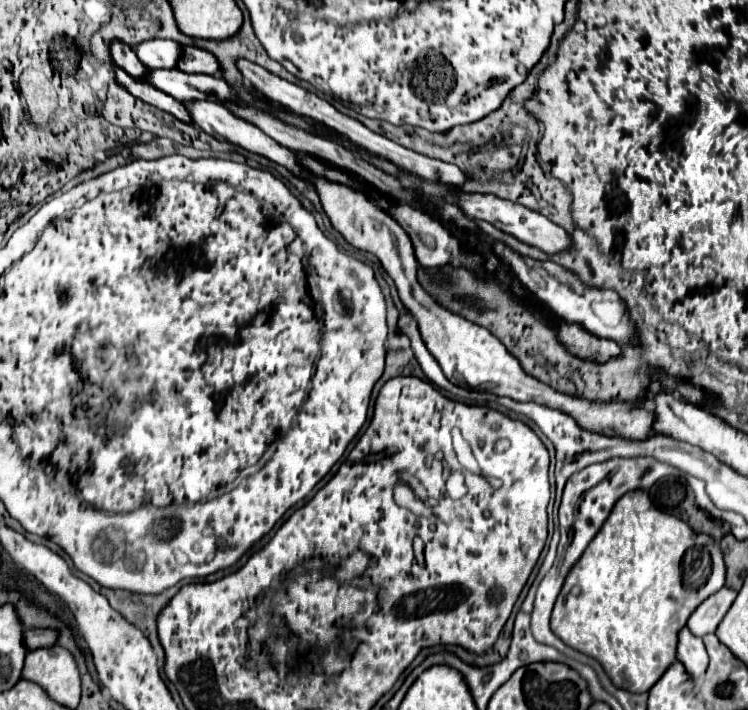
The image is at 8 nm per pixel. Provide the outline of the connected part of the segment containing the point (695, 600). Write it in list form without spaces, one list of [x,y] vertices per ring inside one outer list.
[[[634,490],[634,492],[628,492],[626,496],[622,496],[622,500],[618,500],[618,504],[614,504],[610,516],[608,516],[606,524],[600,528],[598,536],[594,536],[594,540],[590,542],[590,548],[586,548],[586,552],[580,556],[580,560],[570,568],[570,572],[566,576],[562,586],[562,596],[558,596],[558,600],[554,604],[552,618],[550,618],[554,634],[558,638],[562,638],[568,646],[572,646],[572,648],[576,648],[584,654],[594,656],[602,664],[602,668],[606,670],[606,674],[610,676],[614,686],[626,688],[630,692],[648,692],[658,682],[658,678],[666,672],[666,668],[676,660],[678,632],[686,624],[688,616],[694,612],[694,608],[700,602],[704,602],[710,594],[718,592],[726,584],[726,566],[724,566],[724,560],[722,560],[720,546],[710,536],[704,536],[704,542],[696,542],[696,536],[698,534],[684,520],[680,520],[675,515],[654,506],[650,496],[644,490]]]

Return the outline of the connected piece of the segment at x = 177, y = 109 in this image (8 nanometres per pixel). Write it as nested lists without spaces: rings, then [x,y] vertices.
[[[114,66],[114,74],[116,74],[116,82],[120,86],[124,86],[132,96],[136,96],[136,98],[144,100],[146,104],[152,104],[152,106],[156,106],[156,108],[160,108],[164,112],[170,112],[172,116],[176,116],[182,122],[192,122],[188,118],[188,112],[186,112],[182,102],[174,100],[172,96],[164,94],[162,90],[158,90],[158,88],[154,88],[154,86],[142,82],[142,80],[134,80],[130,74],[122,72],[122,68],[118,68],[118,66]]]

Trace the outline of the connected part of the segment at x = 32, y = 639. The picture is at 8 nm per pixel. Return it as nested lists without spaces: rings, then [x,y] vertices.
[[[36,628],[36,630],[26,630],[26,640],[28,648],[44,648],[44,646],[54,646],[58,642],[60,632],[50,630],[50,628]]]

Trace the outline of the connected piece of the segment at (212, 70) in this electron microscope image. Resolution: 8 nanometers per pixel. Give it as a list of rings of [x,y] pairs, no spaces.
[[[182,46],[178,68],[182,72],[194,72],[194,74],[220,74],[218,60],[210,52],[196,46]]]

